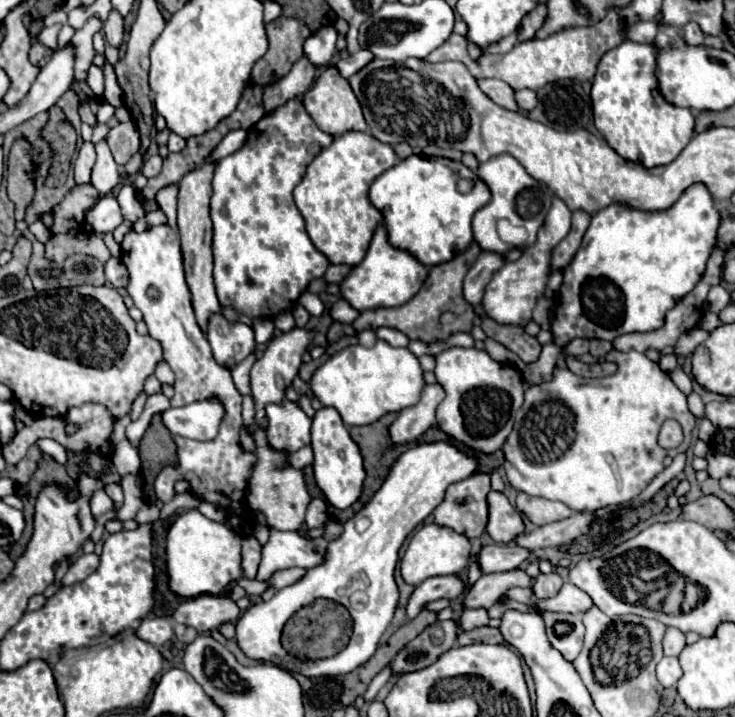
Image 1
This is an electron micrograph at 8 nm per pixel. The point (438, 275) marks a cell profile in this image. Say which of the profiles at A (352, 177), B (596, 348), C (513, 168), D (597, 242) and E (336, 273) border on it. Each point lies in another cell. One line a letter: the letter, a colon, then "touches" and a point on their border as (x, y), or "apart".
A: apart
B: apart
C: touches (478, 243)
D: apart
E: apart

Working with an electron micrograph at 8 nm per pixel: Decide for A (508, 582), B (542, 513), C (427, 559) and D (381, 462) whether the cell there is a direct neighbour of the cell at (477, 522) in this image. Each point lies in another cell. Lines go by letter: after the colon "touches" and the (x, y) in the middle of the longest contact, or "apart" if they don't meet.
A: apart
B: apart
C: touches (453, 530)
D: apart

